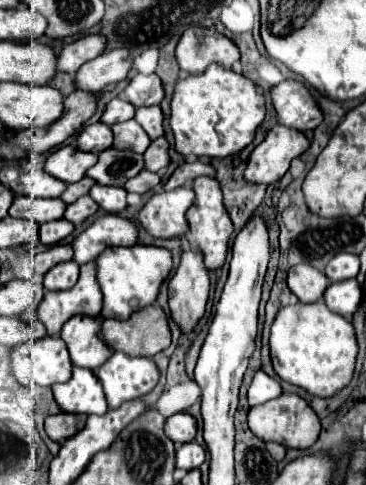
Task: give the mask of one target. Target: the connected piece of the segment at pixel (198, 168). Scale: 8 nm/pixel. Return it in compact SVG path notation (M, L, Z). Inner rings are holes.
M196 160L196 162L184 162L184 164L180 164L180 166L174 170L174 174L168 178L168 182L164 184L164 188L166 188L166 190L178 188L178 186L182 186L182 184L186 184L186 182L190 182L190 180L194 180L196 176L202 176L202 174L214 176L216 172L214 172L214 168L212 168L210 164L204 164L204 162L200 162L200 160Z

